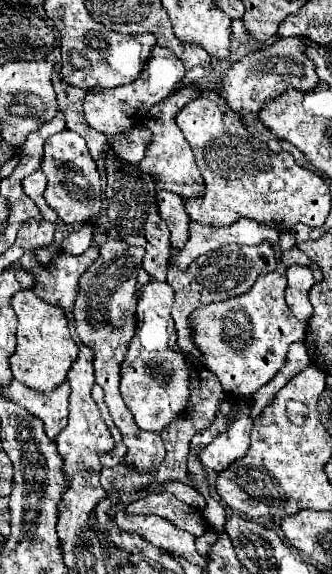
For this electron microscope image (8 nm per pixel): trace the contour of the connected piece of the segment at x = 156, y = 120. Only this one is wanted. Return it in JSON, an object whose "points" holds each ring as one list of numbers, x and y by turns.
{"points":[[187,85,179,91,175,91,175,95,171,95,169,99,165,99,163,103,151,107,151,111,145,115,143,125,151,131,151,135,155,135,155,139,151,139,151,147,147,147,147,155,143,157,143,163,139,163,141,171,151,173,157,179,157,189,165,189,171,193,177,193,181,197,197,197,203,193,203,177,195,165,191,147,187,143,187,139,183,137,183,133,179,131,177,123,175,123,175,115,189,103,195,101,199,97,203,89,199,89,199,85]]}

